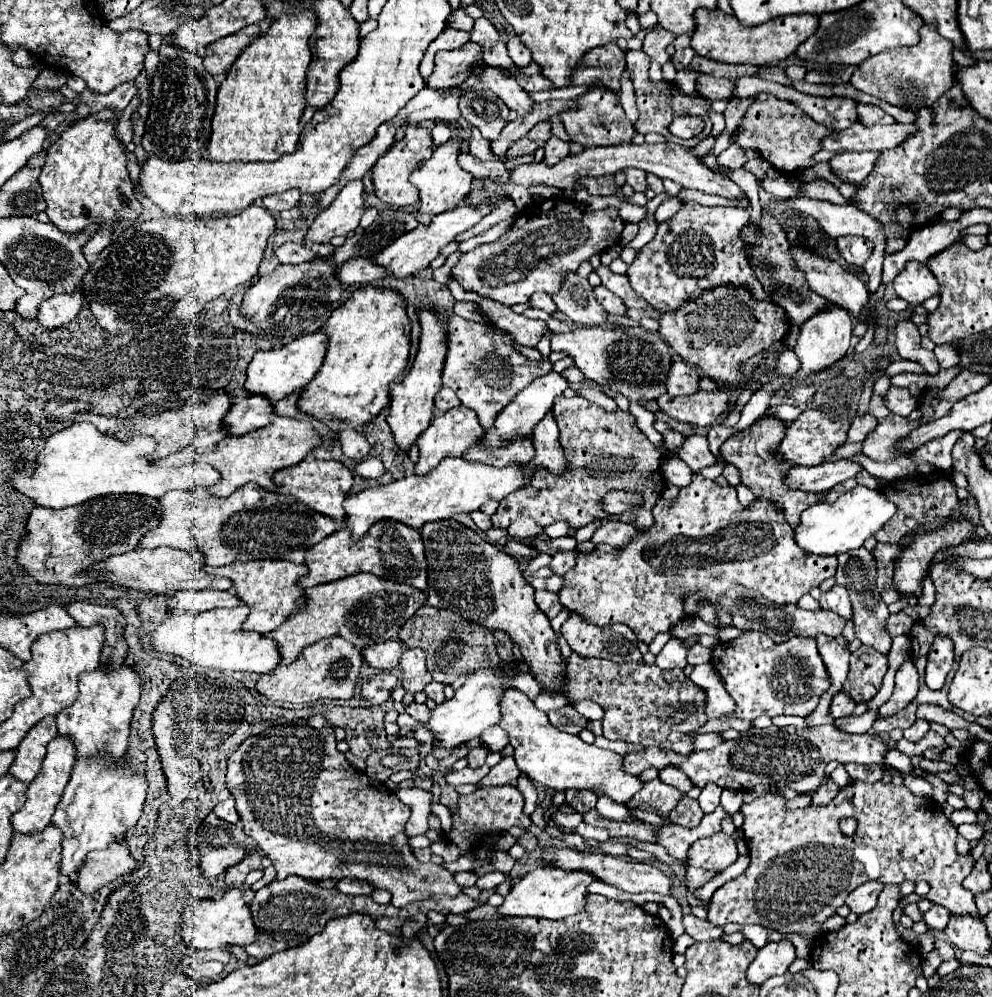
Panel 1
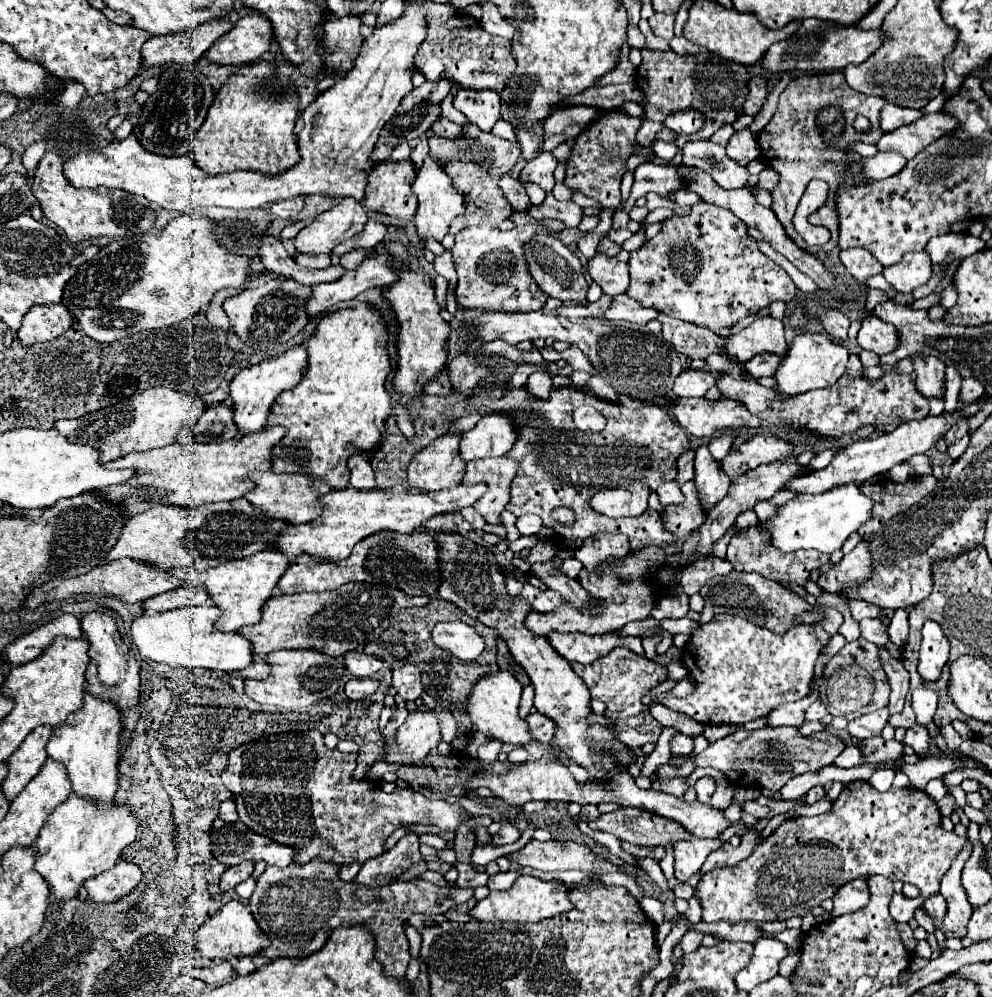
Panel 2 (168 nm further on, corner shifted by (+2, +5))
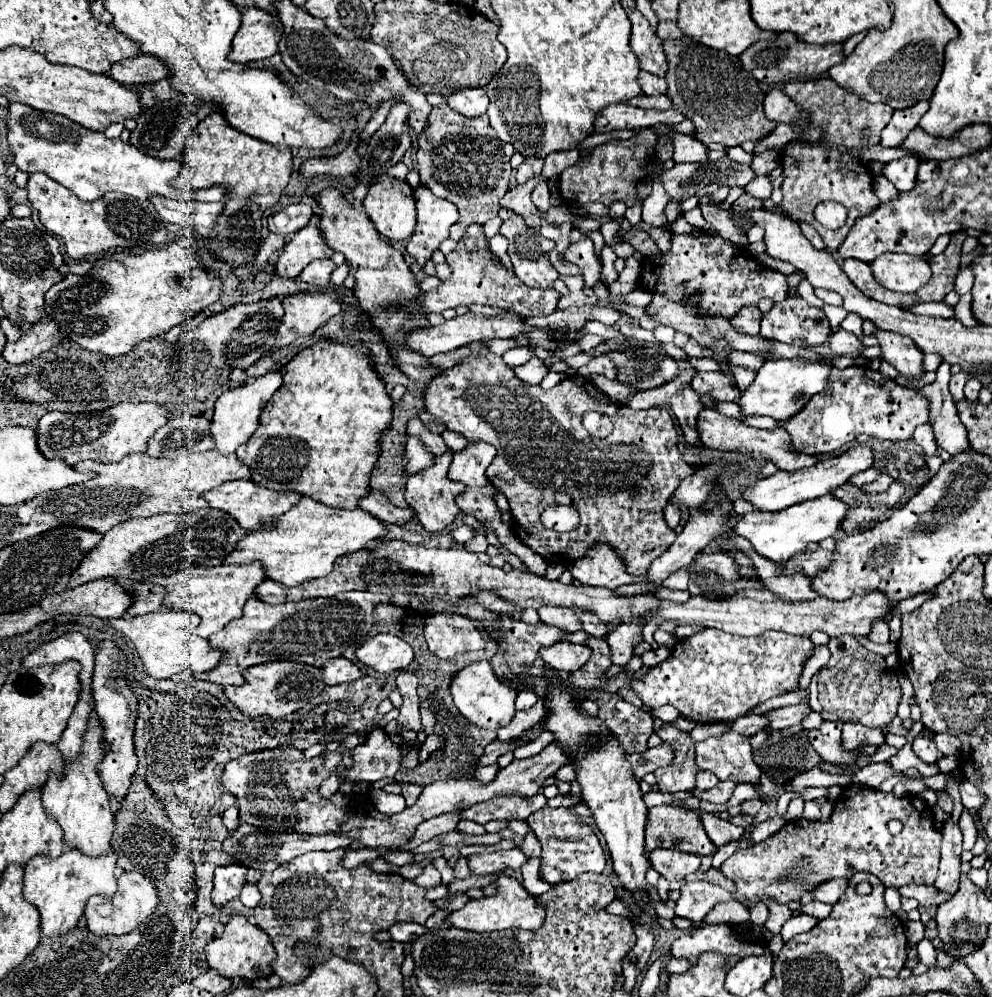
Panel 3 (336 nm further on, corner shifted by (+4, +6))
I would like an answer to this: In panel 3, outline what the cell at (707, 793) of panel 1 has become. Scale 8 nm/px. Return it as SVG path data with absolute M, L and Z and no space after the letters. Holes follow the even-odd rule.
M698 771L698 775L696 775L696 789L706 791L706 789L716 787L716 783L718 783L718 777L712 771Z

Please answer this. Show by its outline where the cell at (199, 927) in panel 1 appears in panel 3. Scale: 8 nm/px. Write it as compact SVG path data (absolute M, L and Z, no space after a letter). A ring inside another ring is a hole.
M240 913L230 915L228 923L224 925L224 933L206 945L208 965L224 977L242 977L248 981L254 981L258 977L268 977L272 973L270 961L274 957L276 957L276 953L274 953L274 947L272 947L268 933L264 933L260 927L252 925Z

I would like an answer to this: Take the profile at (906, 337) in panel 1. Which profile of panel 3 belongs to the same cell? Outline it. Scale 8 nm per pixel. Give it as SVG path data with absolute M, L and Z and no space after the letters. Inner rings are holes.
M942 361L940 367L936 369L934 383L920 387L918 393L922 397L928 397L930 423L934 427L938 447L948 451L950 455L956 455L960 451L966 451L970 445L966 439L966 429L958 419L956 405L952 403L948 381L950 381L950 365Z

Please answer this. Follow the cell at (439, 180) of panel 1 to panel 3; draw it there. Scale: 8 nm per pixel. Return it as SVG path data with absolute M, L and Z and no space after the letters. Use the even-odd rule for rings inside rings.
M422 183L414 191L414 199L418 209L418 225L406 249L420 263L420 267L424 267L430 255L448 237L450 227L458 221L458 209L454 203L434 197L434 193Z

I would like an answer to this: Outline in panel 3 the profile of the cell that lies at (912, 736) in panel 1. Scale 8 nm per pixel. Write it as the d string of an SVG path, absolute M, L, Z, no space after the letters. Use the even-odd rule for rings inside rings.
M916 737L914 743L912 743L912 751L926 763L936 763L938 757L940 757L934 741L928 739L928 737Z

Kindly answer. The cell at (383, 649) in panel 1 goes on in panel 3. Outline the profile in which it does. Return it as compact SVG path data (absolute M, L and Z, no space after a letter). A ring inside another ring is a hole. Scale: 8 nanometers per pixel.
M336 657L332 661L328 661L324 665L324 683L326 685L338 685L338 683L350 683L350 681L356 681L360 679L364 673L360 671L360 667L346 659L346 657Z

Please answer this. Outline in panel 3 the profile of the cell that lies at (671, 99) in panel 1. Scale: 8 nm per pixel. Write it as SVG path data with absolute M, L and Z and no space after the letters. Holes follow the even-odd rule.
M684 37L680 41L664 41L664 53L668 59L668 73L666 73L666 83L668 83L668 97L672 99L672 109L684 113L684 117L692 119L694 125L700 129L700 141L702 143L722 143L726 147L730 145L740 145L746 139L762 139L774 129L774 121L768 121L762 115L762 99L764 91L760 83L740 65L738 57L726 55L724 51L714 51L706 49L704 45Z

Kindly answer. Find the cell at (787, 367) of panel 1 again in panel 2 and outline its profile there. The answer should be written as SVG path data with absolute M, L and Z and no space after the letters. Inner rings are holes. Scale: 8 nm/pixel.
M758 354L754 358L750 358L744 368L758 380L758 378L764 378L764 376L772 376L774 368L778 368L776 364L780 362L782 358L778 358L776 354Z

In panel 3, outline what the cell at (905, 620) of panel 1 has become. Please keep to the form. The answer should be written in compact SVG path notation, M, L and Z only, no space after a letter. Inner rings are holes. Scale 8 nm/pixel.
M844 723L842 729L842 745L844 749L852 751L858 749L860 745L882 745L884 743L884 733L876 727L866 727L860 723Z

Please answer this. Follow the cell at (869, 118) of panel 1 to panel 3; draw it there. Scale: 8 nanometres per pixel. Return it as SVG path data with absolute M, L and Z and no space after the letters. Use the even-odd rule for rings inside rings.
M920 101L920 103L916 103L908 109L894 111L890 123L882 131L882 141L880 143L884 147L898 147L906 139L906 135L918 125L920 117L928 111L928 107L930 107L928 101Z

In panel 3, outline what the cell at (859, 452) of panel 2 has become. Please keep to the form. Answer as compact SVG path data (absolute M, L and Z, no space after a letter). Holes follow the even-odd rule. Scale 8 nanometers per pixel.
M854 445L850 447L846 453L830 457L830 459L822 459L816 465L808 467L808 469L796 469L796 471L776 471L774 475L760 479L754 487L744 489L742 497L746 501L750 501L754 505L754 509L762 509L762 511L780 511L786 509L794 503L802 503L802 501L810 501L822 495L832 493L834 489L838 489L840 485L848 483L852 475L858 475L866 469L870 469L874 465L876 457L872 447L868 445Z

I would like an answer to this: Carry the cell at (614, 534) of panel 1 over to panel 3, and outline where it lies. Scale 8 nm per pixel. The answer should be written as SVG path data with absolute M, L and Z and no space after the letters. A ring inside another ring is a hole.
M592 545L582 559L576 559L572 565L566 565L566 569L576 581L592 587L616 589L626 583L648 581L646 574L645 577L632 577L626 571L620 553L610 549L610 545Z

